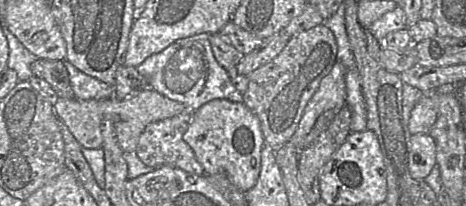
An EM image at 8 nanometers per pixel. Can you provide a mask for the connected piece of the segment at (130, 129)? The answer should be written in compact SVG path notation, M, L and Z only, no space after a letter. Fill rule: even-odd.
M150 87L124 99L113 96L90 100L79 100L74 97L59 98L53 105L58 118L83 148L102 149L103 124L111 122L117 143L123 152L135 152L138 139L149 123L170 118L188 110L182 103L171 100Z

